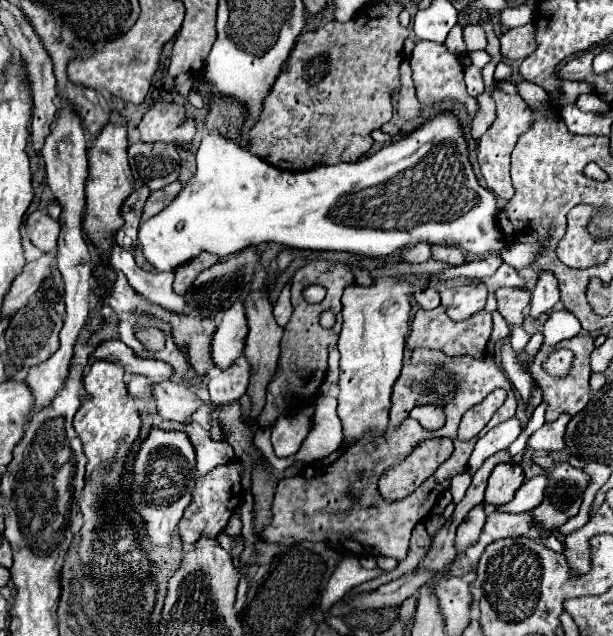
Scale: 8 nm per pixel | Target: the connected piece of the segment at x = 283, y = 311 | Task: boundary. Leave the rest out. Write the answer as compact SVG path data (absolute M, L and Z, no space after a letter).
M288 282L282 288L282 292L278 296L278 302L274 306L274 318L280 326L284 326L290 320L290 314L292 314L292 306L290 306L290 282Z

